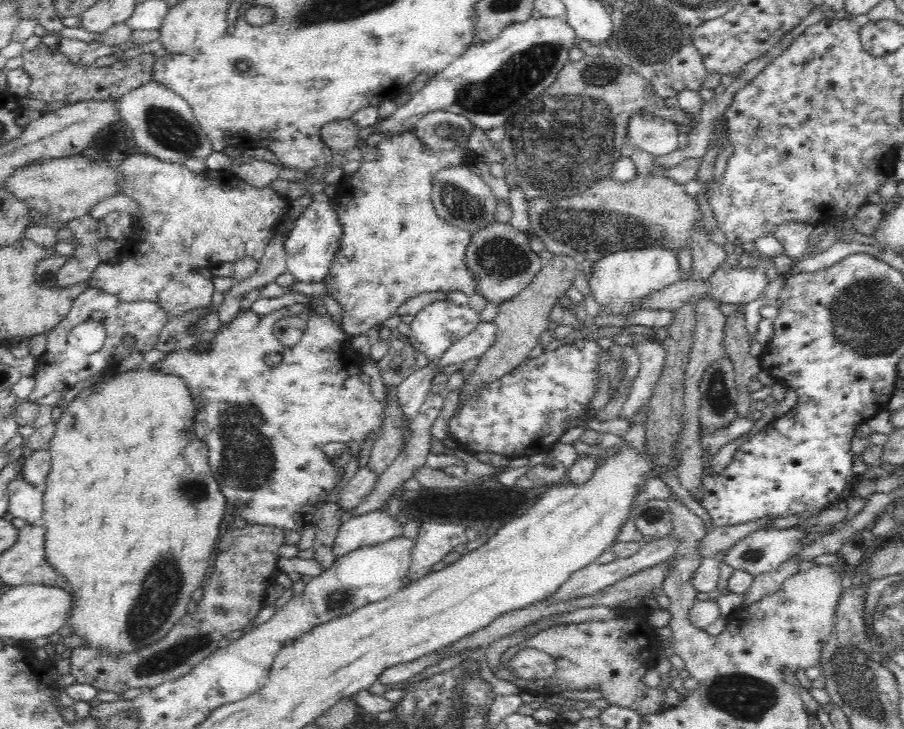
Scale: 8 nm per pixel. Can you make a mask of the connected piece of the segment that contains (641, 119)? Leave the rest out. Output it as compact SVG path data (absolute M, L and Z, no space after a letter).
M634 114L628 120L628 141L654 157L678 152L678 126L653 114Z

